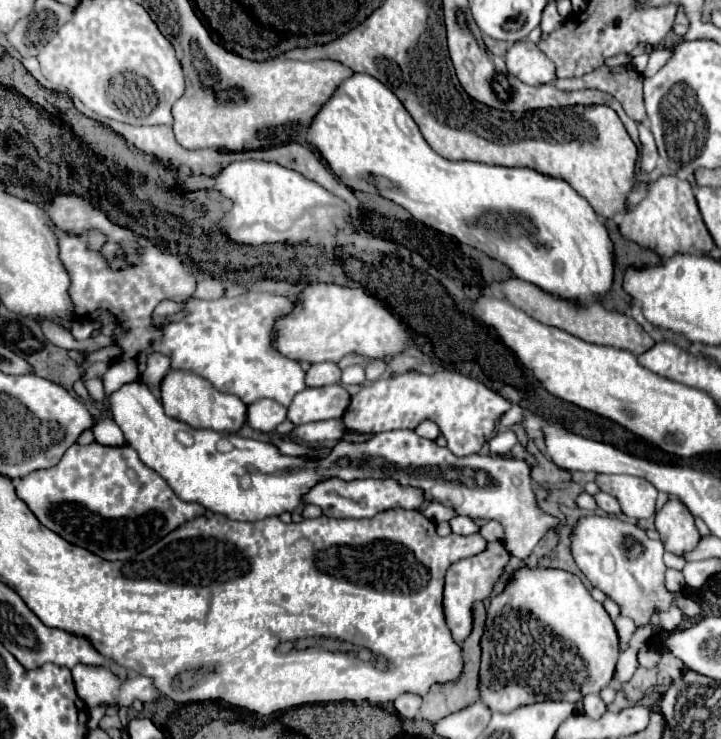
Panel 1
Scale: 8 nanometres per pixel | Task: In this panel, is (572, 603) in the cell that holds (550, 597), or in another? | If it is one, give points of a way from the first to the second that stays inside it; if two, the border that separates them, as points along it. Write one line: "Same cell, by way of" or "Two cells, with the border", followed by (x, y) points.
Same cell, by way of (561, 600)

